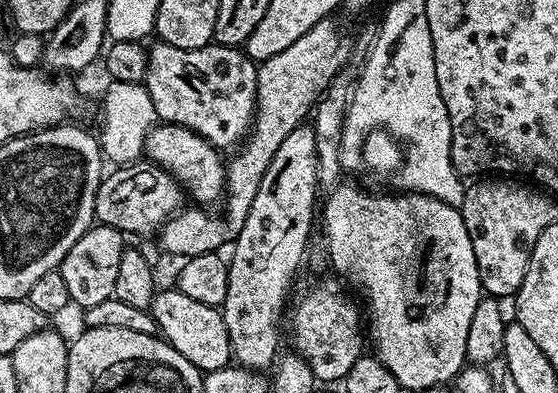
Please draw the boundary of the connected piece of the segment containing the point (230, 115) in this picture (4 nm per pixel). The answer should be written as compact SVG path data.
M156 43L148 49L148 70L142 84L148 88L161 122L185 125L217 149L228 151L239 146L252 128L257 68L257 62L247 53L230 45L209 43L197 49L183 49Z

